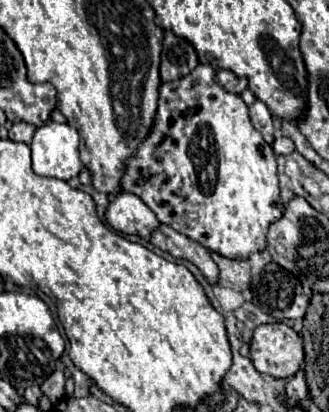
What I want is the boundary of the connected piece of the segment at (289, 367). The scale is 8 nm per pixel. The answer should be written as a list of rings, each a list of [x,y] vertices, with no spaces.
[[[262,324],[250,342],[254,368],[272,378],[292,378],[304,364],[302,338],[288,324]]]

